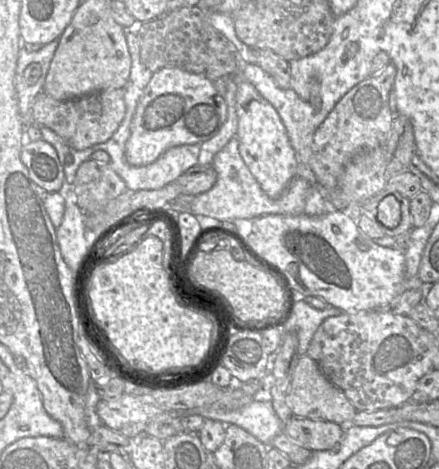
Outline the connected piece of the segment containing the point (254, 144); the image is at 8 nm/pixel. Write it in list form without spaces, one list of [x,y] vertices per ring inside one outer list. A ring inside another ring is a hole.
[[[238,74],[232,77],[235,77],[237,87],[238,128],[236,137],[240,156],[261,189],[270,198],[276,198],[297,174],[298,161],[296,153],[290,144],[286,128],[275,108],[243,77]]]

